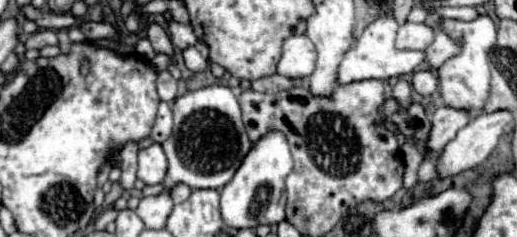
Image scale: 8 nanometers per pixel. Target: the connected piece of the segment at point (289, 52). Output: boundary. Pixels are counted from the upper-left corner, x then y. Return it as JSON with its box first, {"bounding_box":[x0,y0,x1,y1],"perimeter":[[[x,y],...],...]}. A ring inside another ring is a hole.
{"bounding_box":[278,35,316,77],"perimeter":[[[290,35],[282,45],[278,73],[284,77],[308,77],[314,71],[316,51],[306,35]]]}

